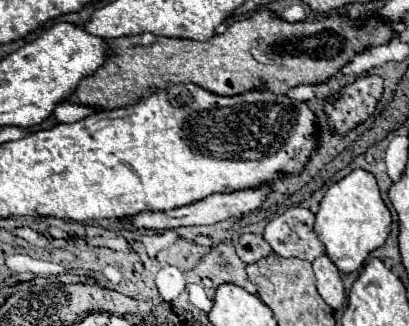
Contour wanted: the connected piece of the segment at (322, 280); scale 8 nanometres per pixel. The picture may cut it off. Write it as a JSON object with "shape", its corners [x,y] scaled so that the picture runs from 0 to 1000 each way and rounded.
{"shape":[[[780,782],[765,801],[765,831],[775,850],[775,887],[780,887],[780,905],[790,911],[790,923],[809,948],[834,948],[834,936],[844,923],[844,887],[839,887],[834,844],[829,844],[824,819],[814,813],[814,801],[800,782]]]}

